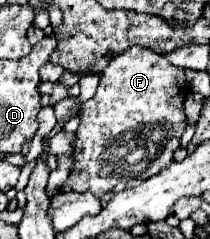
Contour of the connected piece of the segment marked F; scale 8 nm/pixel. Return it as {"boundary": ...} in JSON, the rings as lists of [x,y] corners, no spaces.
{"boundary":[[[131,46],[127,54],[119,54],[119,58],[113,58],[109,66],[101,72],[101,82],[97,86],[95,96],[89,98],[79,112],[81,126],[77,130],[77,140],[73,146],[75,164],[63,186],[77,192],[91,192],[101,198],[131,180],[143,182],[159,174],[159,170],[171,164],[173,152],[181,146],[181,136],[187,128],[187,116],[183,112],[185,96],[185,70],[171,66],[161,54],[143,46]]]}

